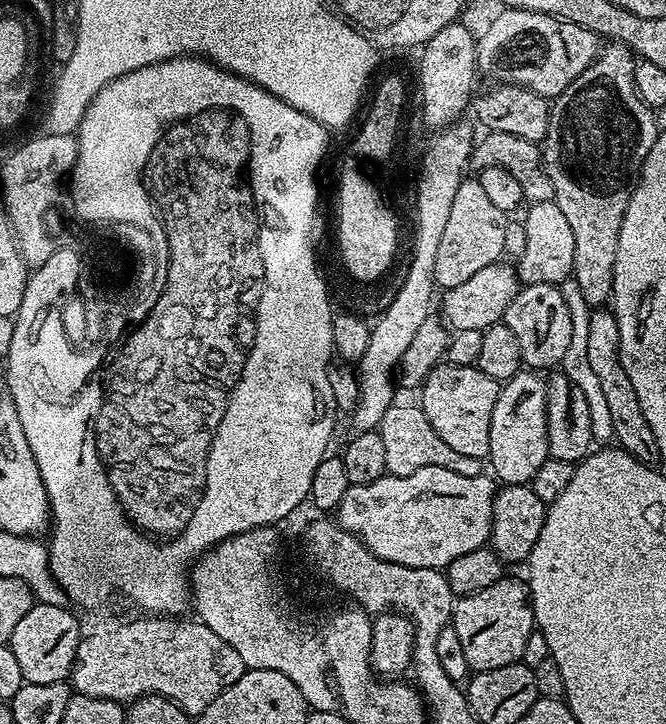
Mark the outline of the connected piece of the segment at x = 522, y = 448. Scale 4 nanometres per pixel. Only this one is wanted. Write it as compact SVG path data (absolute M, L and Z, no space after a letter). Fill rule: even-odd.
M521 370L514 378L500 384L498 402L494 402L494 414L490 414L490 446L486 460L492 463L491 475L501 485L528 484L534 478L538 466L550 459L547 394L545 377L532 370Z

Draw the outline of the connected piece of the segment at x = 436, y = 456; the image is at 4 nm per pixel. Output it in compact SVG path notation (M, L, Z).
M392 403L386 410L386 414L382 414L378 431L386 449L387 475L414 474L414 470L422 470L422 466L442 466L446 470L454 470L458 474L467 476L481 475L481 461L470 458L466 454L458 454L458 450L446 446L446 442L442 442L438 434L434 434L434 426L430 426L430 418L426 418L424 411L415 403Z

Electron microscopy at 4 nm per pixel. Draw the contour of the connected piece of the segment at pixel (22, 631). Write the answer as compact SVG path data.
M33 603L31 610L14 626L11 647L18 667L22 669L25 681L30 684L49 684L59 680L67 681L76 664L78 646L82 639L80 620L64 604Z

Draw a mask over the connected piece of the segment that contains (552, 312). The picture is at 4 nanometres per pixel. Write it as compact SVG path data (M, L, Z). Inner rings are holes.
M525 284L517 291L510 302L502 321L514 338L518 338L520 359L529 369L555 369L563 365L564 355L570 343L570 310L566 307L566 298L562 298L559 287L554 284Z

